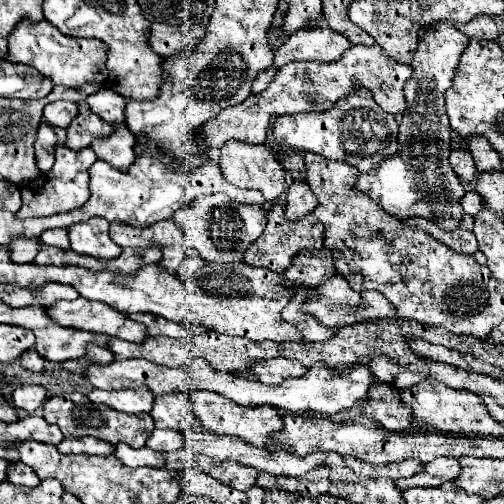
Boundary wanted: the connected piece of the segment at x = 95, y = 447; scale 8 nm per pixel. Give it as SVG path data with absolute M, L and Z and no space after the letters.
M84 436L84 438L64 438L60 444L58 444L58 452L60 454L104 454L104 456L108 456L108 454L112 454L112 448L114 446L110 446L108 442L100 442L100 440L96 440L96 438L88 438L88 436Z

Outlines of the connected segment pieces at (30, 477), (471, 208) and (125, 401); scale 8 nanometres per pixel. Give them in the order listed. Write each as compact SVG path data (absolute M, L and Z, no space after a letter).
M12 462L8 466L8 480L12 484L22 484L22 486L36 486L36 484L40 484L40 478L32 472L32 468L28 468L26 464L20 464L20 462Z
M466 192L464 198L460 200L460 204L462 204L464 212L470 216L476 216L476 212L482 210L482 200L480 200L478 192Z
M120 388L120 390L92 390L88 394L92 402L106 404L118 412L126 414L140 414L140 412L150 412L154 404L152 392L148 388Z

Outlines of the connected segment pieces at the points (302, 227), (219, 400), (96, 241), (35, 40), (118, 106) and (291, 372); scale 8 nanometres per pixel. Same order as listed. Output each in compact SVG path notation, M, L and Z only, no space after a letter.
M272 204L272 206L268 208L268 224L266 224L262 236L248 246L248 250L246 250L246 254L244 254L244 262L246 262L246 264L252 264L252 266L270 268L272 272L284 272L284 270L290 266L290 262L292 262L292 258L294 258L296 252L300 252L300 250L304 250L304 248L308 248L308 250L312 250L312 248L322 248L324 236L326 236L324 224L322 224L320 220L316 220L314 214L304 216L304 218L292 222L292 220L288 220L288 218L284 216L284 206Z
M190 392L190 402L194 406L194 414L200 420L200 424L214 432L214 434L228 434L228 436L238 436L244 442L250 442L254 446L262 446L262 448L272 448L274 440L270 440L270 436L280 430L284 426L280 414L276 408L262 404L262 406L240 406L216 392Z
M92 218L86 222L72 224L68 228L72 250L100 258L116 258L122 252L122 248L110 240L108 228L110 222L104 218Z
M20 20L10 34L10 46L6 60L22 62L34 66L42 76L54 80L54 84L64 84L70 88L80 88L86 82L106 82L108 68L106 68L106 44L98 38L72 38L64 36L56 26L48 20L30 22Z
M102 88L100 92L92 94L86 104L96 110L96 114L100 118L104 118L106 122L122 122L124 120L124 98L116 92L112 92L110 88Z
M272 358L272 360L254 362L250 372L264 384L282 384L282 380L286 380L286 378L304 376L306 368L300 362L296 362L296 360Z

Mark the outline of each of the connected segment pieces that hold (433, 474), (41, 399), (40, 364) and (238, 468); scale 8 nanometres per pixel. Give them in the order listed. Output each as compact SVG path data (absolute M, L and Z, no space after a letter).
M436 458L424 466L424 470L408 480L398 480L400 490L412 486L442 486L444 482L456 480L460 476L460 462L456 458Z
M18 386L12 394L14 406L26 412L34 412L38 406L46 402L46 388L44 386Z
M28 350L22 354L22 366L30 372L40 372L40 370L44 370L44 360L42 360L42 356L36 354L36 350Z
M226 462L224 466L224 474L222 474L222 482L236 488L236 490L248 490L254 486L258 478L256 468L248 468L244 464L236 464L236 462Z

